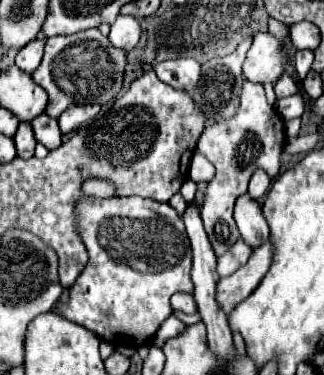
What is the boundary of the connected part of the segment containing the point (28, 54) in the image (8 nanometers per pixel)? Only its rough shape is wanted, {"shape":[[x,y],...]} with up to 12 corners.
{"shape":[[34,39],[16,55],[16,65],[34,73],[46,39]]}

